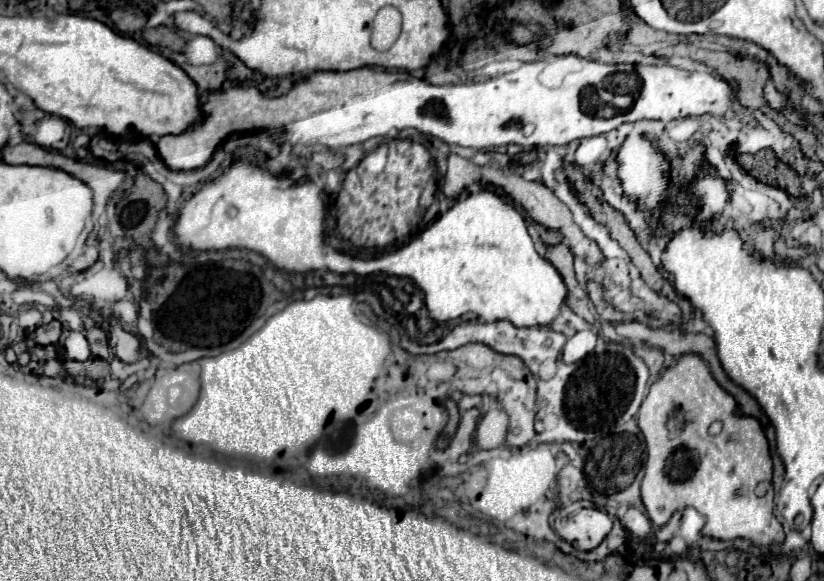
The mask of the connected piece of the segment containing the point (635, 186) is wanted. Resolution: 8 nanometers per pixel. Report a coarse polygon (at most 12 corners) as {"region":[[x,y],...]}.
{"region":[[646,136],[620,146],[624,192],[652,214],[666,200],[670,162]]}

